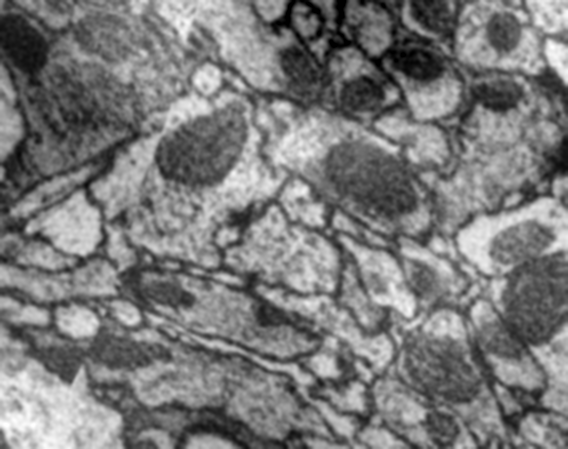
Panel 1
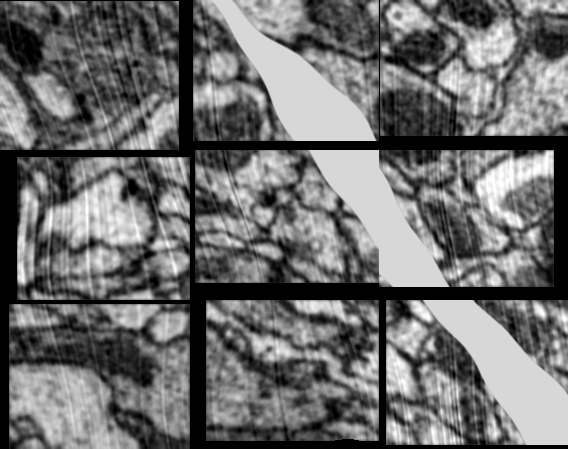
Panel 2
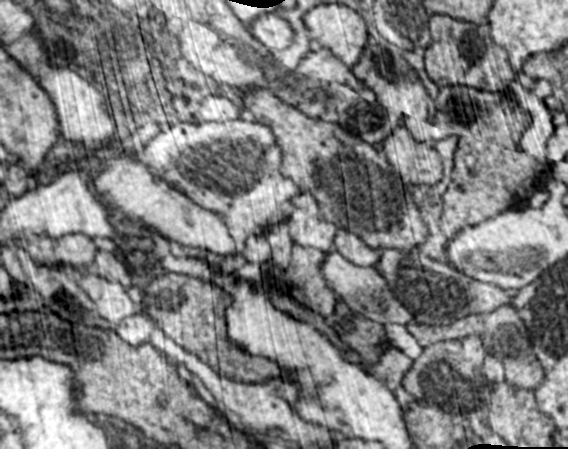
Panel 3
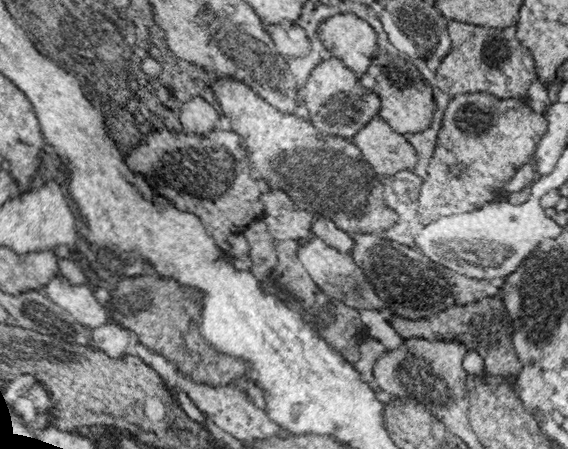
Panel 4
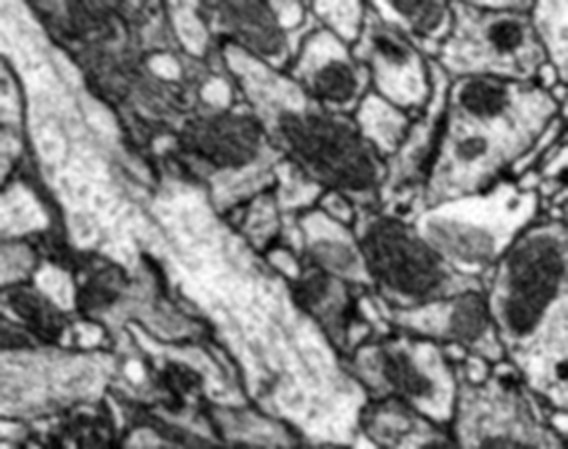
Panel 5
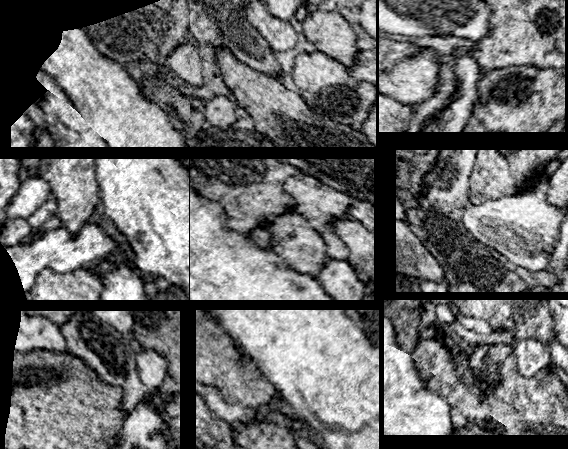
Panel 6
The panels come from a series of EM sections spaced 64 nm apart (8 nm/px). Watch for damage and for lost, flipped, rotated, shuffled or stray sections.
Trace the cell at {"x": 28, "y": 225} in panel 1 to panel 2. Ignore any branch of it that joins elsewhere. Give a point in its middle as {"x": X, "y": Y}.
{"x": 115, "y": 211}

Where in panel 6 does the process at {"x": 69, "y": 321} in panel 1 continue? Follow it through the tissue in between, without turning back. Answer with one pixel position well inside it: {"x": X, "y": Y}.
{"x": 123, "y": 294}

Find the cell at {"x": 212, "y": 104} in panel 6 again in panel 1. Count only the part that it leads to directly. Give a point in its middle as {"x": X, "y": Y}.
{"x": 208, "y": 79}

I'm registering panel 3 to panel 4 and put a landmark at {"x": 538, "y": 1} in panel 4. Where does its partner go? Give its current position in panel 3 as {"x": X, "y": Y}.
{"x": 511, "y": 1}

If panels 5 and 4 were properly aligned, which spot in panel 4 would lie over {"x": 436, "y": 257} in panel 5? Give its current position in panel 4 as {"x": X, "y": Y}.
{"x": 445, "y": 270}

